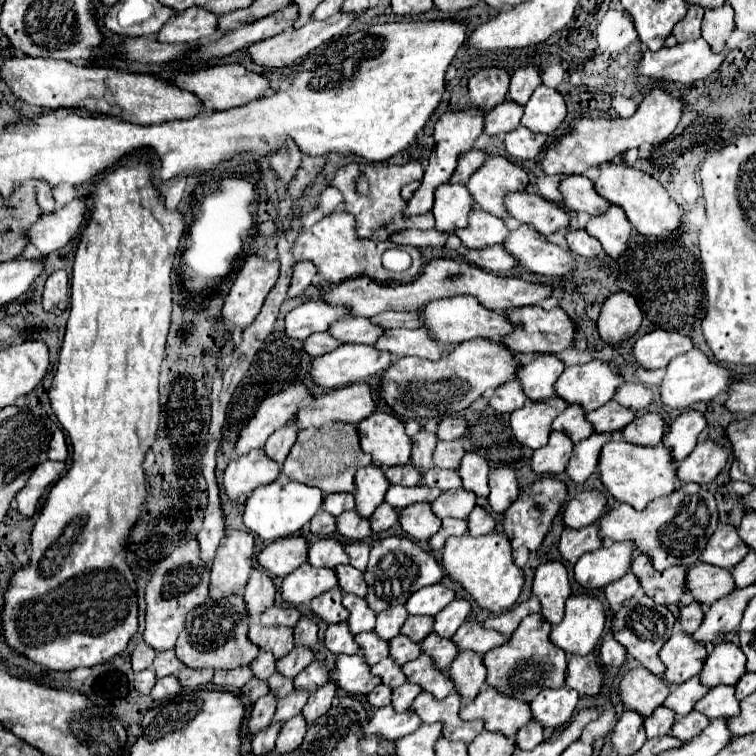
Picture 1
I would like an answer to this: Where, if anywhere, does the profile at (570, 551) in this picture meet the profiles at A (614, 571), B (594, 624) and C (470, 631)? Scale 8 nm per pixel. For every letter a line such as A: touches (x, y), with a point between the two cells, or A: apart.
A: touches (588, 551)
B: apart
C: apart

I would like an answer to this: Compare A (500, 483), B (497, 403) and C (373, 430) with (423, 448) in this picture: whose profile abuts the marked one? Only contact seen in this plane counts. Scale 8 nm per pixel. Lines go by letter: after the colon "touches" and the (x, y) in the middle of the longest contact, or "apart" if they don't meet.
A: apart
B: apart
C: touches (411, 450)

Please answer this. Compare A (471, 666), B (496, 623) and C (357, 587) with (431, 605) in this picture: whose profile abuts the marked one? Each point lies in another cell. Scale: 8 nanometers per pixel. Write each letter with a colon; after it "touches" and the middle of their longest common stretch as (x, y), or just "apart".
A: apart
B: apart
C: apart

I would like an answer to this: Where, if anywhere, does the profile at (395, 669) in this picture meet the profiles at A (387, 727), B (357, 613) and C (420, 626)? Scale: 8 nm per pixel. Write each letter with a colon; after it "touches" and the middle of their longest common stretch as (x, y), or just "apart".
A: apart
B: apart
C: apart

